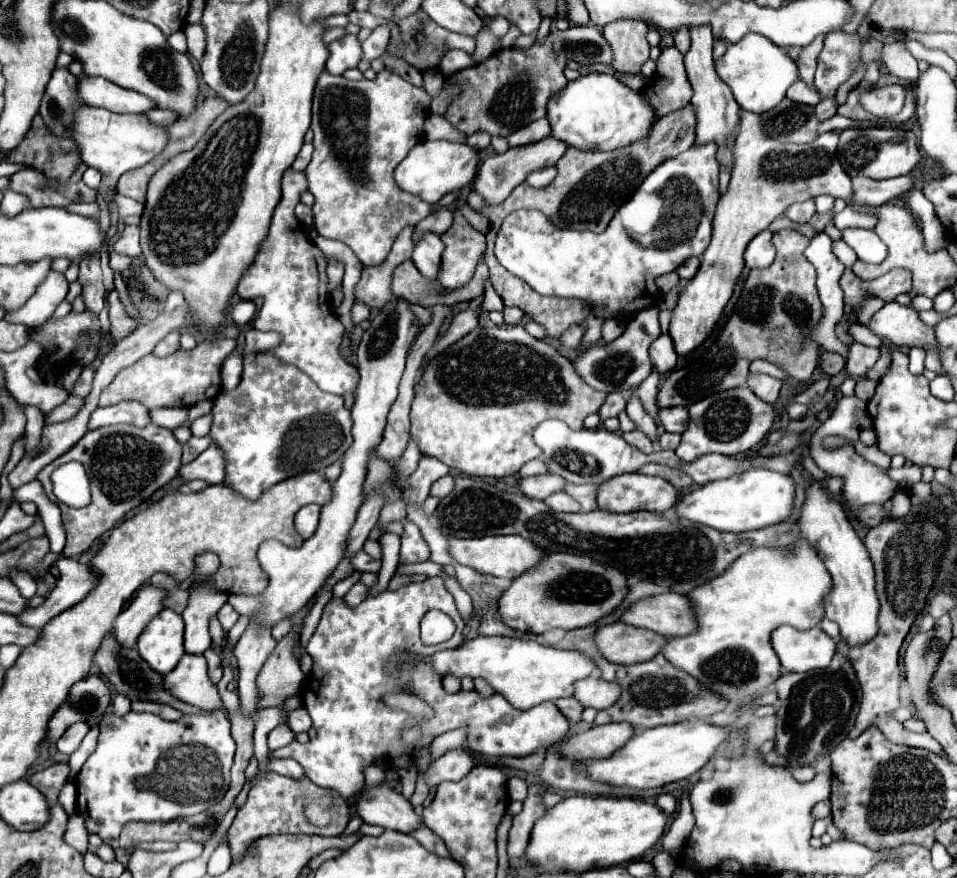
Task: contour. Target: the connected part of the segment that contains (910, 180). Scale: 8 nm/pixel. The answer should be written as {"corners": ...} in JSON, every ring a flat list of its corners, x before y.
{"corners":[[910,173,906,177,894,177,886,181,874,181,866,177,854,177,852,179,852,201,858,205,868,205,868,207,880,207,882,203,892,201,894,197,904,195,912,185,916,183,918,173]]}

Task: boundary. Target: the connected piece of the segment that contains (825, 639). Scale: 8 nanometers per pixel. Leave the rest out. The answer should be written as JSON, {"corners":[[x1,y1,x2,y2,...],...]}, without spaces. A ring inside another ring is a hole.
{"corners":[[782,625,772,631,772,649,788,671,814,671,826,669,836,651,836,641,820,627,798,631,796,627]]}

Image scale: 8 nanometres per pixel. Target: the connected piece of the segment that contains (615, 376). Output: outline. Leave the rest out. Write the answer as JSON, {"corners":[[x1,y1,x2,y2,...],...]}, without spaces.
{"corners":[[648,307,642,313,638,313,634,319,630,319,630,325,626,325,626,331,614,339,608,345,592,345,586,351,578,353,574,359,574,367,578,375,594,389,612,393,612,391,630,391,638,387,650,373,652,363,648,357,650,343,660,335,658,325,658,307]]}

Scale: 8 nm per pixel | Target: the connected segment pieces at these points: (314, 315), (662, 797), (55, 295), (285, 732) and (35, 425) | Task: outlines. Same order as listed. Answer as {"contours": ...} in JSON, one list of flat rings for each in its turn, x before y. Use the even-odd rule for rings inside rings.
{"contours":[[[286,169,282,177,282,199,274,209,270,231,260,243,252,265,244,271,236,291,245,300,264,297,262,309,252,325,258,331,278,331,282,335,282,343,272,349,278,359,302,369,322,391,346,395,354,393,360,375,358,369,346,363,338,351,344,327,332,311,326,257,314,241,306,237,306,227,294,215,294,207,306,191,306,173]],[[662,793,656,798,656,804,667,814,671,815,676,811,677,800,670,794]],[[50,271,50,275,38,285,36,293,16,311,8,313,4,319,10,323,22,323,26,327,42,325,60,305,68,293,68,281,62,273]],[[286,725,276,727,274,731,268,733,268,749,270,749,270,751,274,751,274,749,278,749,278,747,284,747,284,745,288,745,290,741,294,741,294,733,292,733,290,727,286,727]],[[34,406,25,408,26,427,25,427,25,452,32,453,40,449,40,438,44,426,44,415]]]}

